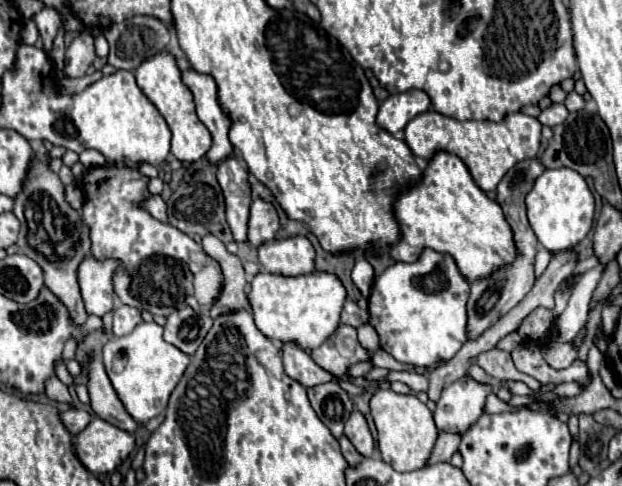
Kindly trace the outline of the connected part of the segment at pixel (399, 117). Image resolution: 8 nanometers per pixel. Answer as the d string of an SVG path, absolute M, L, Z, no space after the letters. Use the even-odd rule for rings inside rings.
M406 91L398 95L390 95L378 111L378 125L388 133L398 133L406 127L410 119L430 109L430 97L424 91Z

